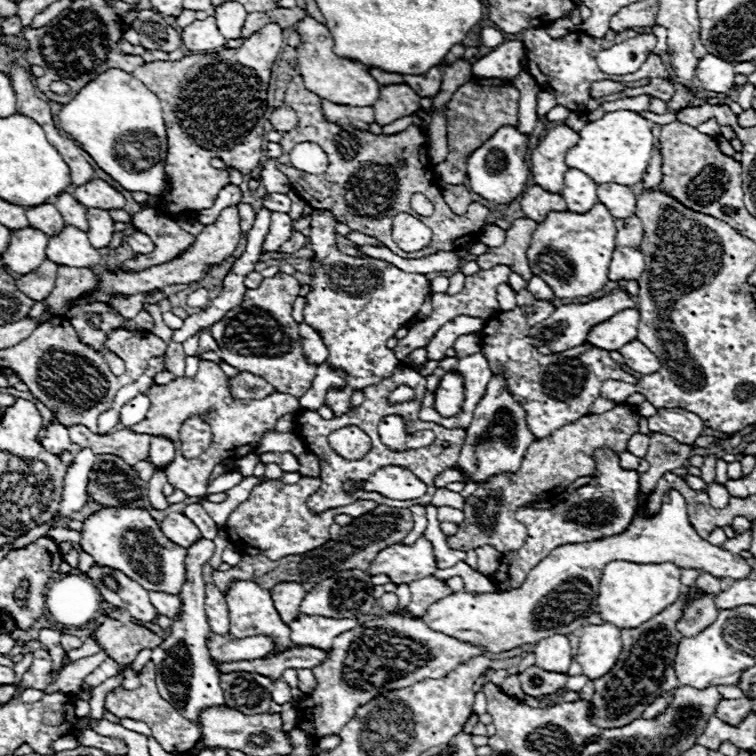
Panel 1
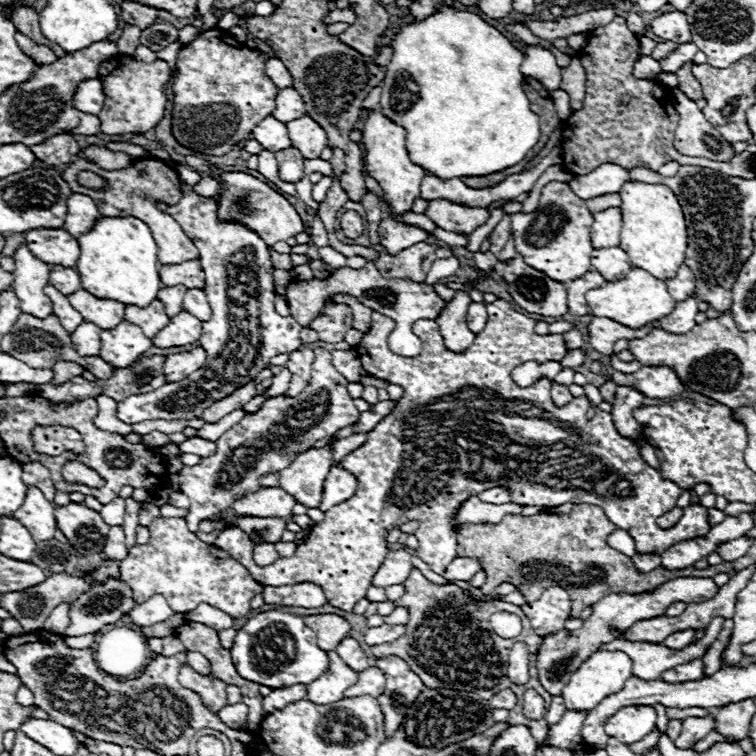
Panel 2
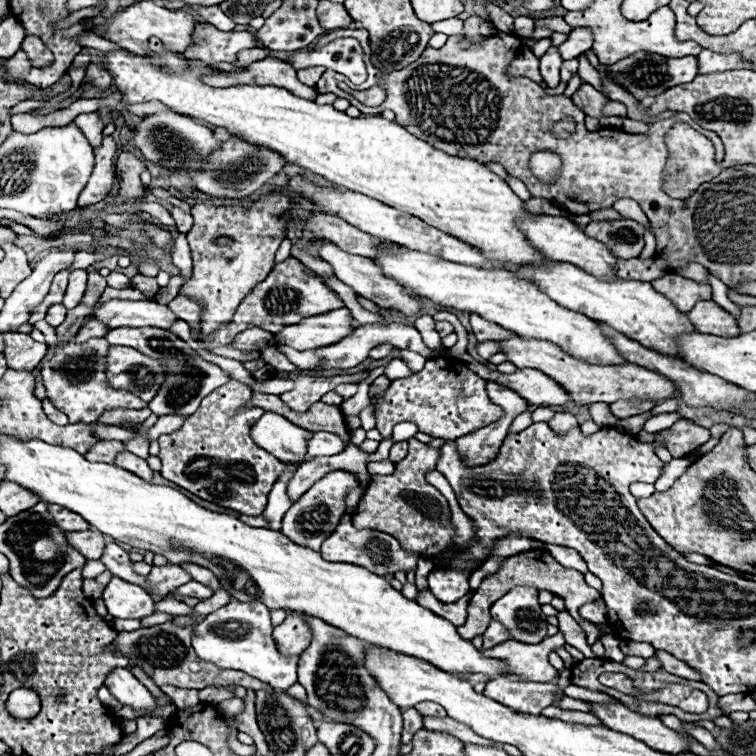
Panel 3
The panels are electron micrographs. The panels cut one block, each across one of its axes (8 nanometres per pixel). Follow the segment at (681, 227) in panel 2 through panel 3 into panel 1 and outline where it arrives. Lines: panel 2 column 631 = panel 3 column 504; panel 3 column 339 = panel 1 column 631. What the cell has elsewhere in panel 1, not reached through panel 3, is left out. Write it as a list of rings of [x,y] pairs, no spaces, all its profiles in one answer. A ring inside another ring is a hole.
[[[614,110],[606,112],[600,120],[588,122],[580,130],[580,140],[576,146],[570,148],[566,154],[566,164],[570,168],[580,168],[584,174],[592,176],[596,184],[622,184],[632,186],[642,180],[642,174],[648,168],[650,152],[652,152],[652,122],[642,118],[638,112],[632,110]]]

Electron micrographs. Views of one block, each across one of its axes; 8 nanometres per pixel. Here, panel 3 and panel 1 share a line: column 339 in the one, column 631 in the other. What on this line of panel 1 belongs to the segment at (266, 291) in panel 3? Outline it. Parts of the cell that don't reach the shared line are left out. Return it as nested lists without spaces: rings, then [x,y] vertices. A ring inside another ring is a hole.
[[[614,288],[610,294],[606,294],[598,300],[590,300],[586,304],[562,304],[542,324],[536,324],[530,330],[530,340],[542,354],[554,354],[554,352],[570,350],[574,346],[580,346],[586,342],[586,336],[592,330],[592,326],[612,318],[614,314],[618,314],[624,308],[636,308],[636,302],[622,288]]]

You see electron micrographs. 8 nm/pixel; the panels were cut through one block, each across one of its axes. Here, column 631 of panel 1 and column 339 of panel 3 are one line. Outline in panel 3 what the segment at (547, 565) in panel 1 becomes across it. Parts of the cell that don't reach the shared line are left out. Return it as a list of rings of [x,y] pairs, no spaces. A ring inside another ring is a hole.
[[[344,514],[334,536],[326,538],[322,544],[322,556],[324,560],[330,562],[346,562],[346,564],[356,564],[362,566],[378,576],[386,576],[386,574],[394,574],[394,572],[408,572],[408,570],[416,570],[416,562],[418,556],[408,554],[402,550],[402,546],[398,544],[398,540],[386,532],[380,530],[370,530],[370,528],[354,528],[352,526],[352,517],[349,514]]]

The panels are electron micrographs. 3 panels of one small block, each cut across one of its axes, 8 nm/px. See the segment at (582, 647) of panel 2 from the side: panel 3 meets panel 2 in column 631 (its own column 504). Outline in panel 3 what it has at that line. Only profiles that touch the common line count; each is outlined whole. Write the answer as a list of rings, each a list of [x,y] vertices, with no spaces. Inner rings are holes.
[[[512,588],[492,604],[490,612],[492,620],[508,628],[510,636],[518,642],[538,644],[546,638],[546,616],[540,610],[534,588]]]

